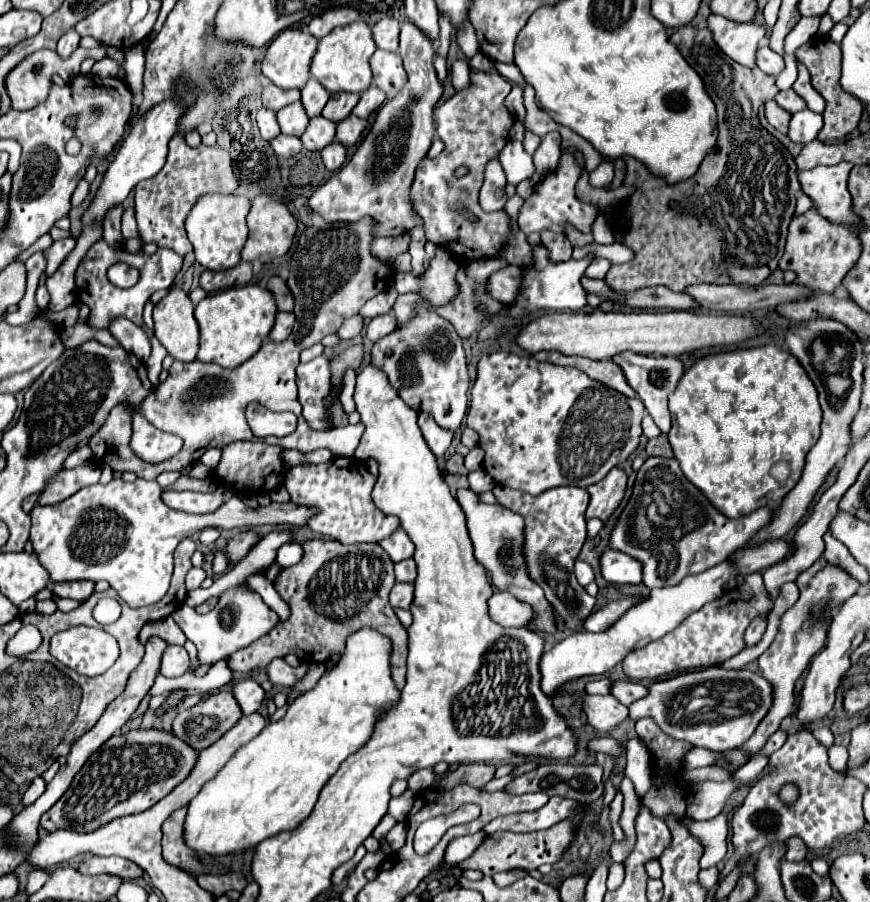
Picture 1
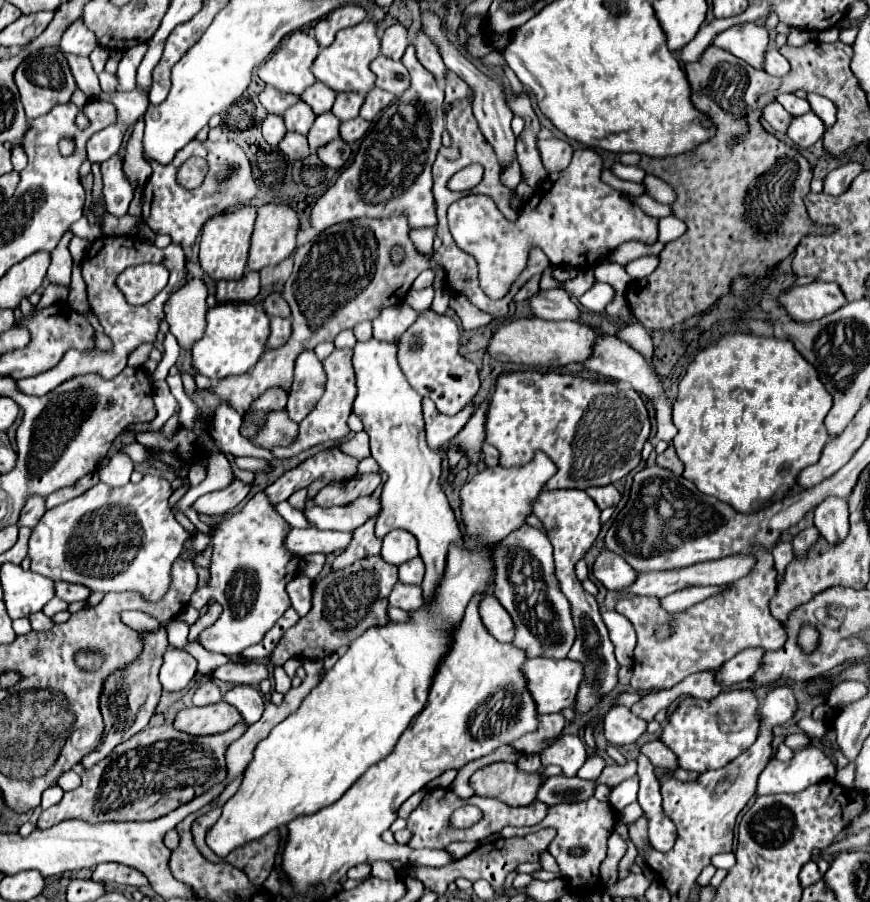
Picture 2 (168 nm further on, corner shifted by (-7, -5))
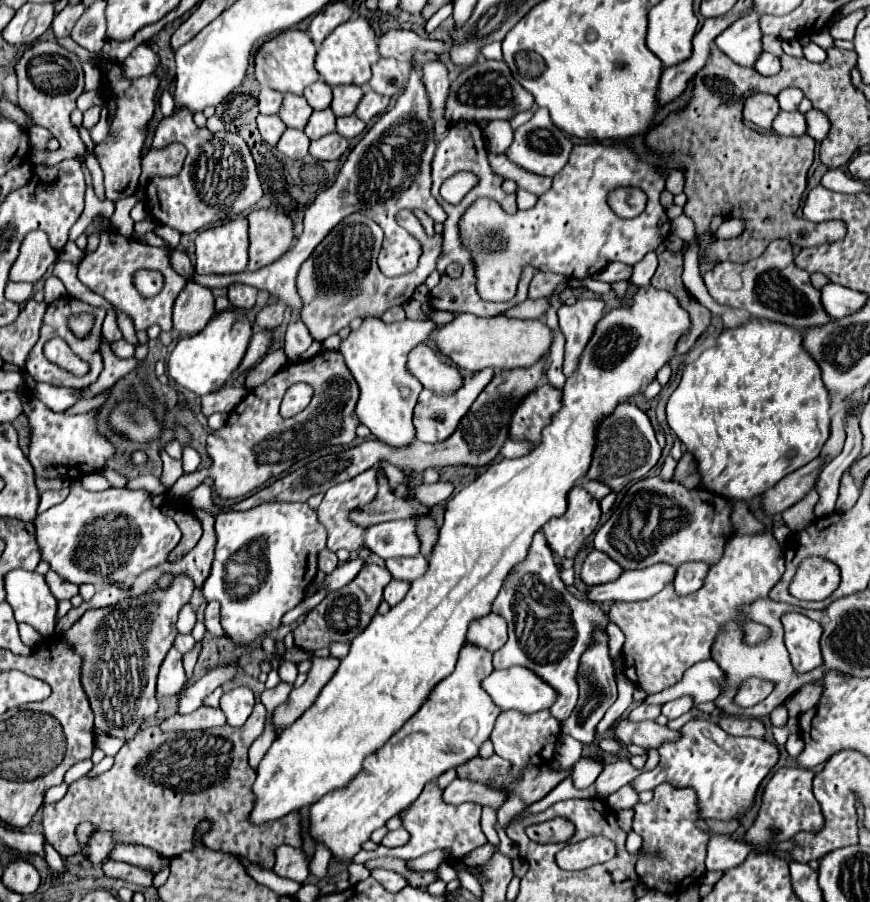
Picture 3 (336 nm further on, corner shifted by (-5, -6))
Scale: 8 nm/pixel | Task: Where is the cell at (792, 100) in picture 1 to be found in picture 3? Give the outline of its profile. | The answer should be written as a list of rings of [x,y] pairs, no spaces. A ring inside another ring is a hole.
[[[789,87],[789,89],[783,89],[779,95],[779,105],[783,111],[795,111],[803,99],[803,91],[797,89],[797,87]]]

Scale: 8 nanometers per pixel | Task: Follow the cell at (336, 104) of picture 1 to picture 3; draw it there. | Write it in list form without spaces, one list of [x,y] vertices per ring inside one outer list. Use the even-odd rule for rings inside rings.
[[[339,85],[333,89],[333,101],[331,101],[331,109],[337,117],[343,115],[351,115],[355,113],[359,101],[363,97],[363,89],[357,85]]]

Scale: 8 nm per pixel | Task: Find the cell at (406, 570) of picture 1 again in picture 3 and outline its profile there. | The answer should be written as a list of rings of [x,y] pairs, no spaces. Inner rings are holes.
[[[417,555],[417,557],[399,557],[399,559],[387,559],[385,567],[389,573],[393,573],[393,579],[403,579],[403,581],[415,581],[427,571],[427,559]]]

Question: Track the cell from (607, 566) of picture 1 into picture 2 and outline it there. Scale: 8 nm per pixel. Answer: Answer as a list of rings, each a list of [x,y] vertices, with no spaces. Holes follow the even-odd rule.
[[[603,550],[593,564],[593,576],[607,588],[607,590],[625,590],[637,578],[637,572],[625,564],[625,560],[609,550]]]

